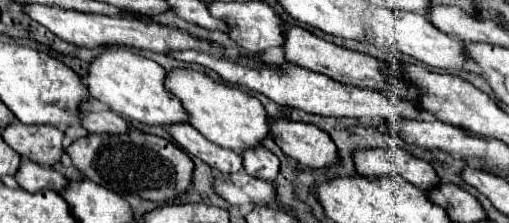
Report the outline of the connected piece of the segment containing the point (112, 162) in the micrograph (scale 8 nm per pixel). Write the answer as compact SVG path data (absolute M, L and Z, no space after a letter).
M131 130L125 134L89 134L71 142L65 148L65 154L71 158L73 166L89 180L117 192L117 194L133 194L143 200L153 200L157 204L171 202L179 192L187 192L193 188L191 158L171 144L165 138L145 134L141 130Z

